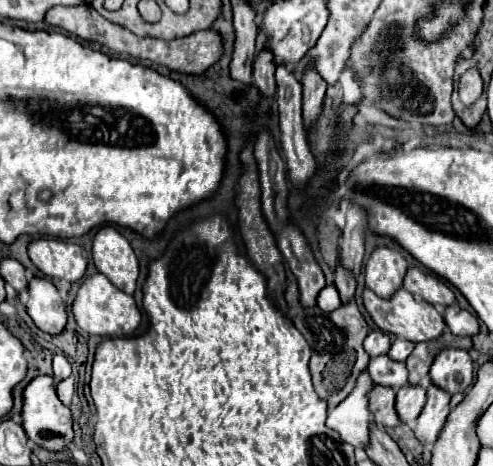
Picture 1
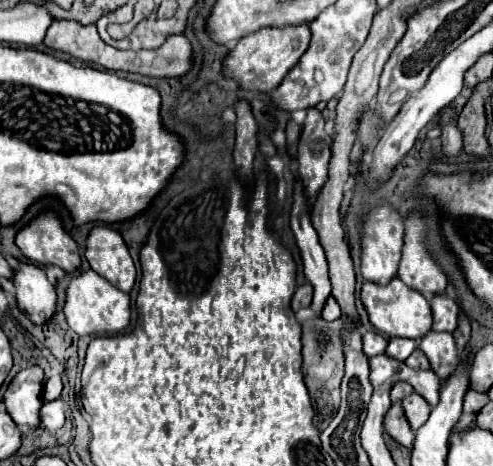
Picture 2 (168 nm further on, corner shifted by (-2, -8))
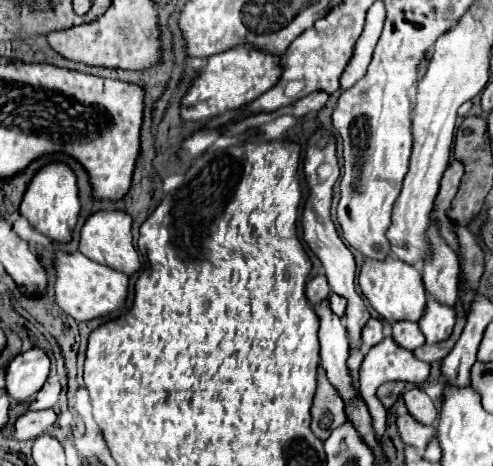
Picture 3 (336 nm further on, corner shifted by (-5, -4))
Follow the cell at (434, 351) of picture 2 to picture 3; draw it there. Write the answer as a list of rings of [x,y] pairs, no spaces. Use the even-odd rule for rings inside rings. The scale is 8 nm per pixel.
[[[430,298],[418,324],[422,334],[426,336],[426,344],[436,344],[446,340],[452,334],[454,322],[456,322],[454,308]]]

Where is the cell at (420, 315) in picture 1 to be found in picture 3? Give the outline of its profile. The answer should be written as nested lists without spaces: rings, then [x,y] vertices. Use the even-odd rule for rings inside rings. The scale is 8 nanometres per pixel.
[[[388,256],[384,260],[374,260],[374,258],[366,258],[358,276],[358,284],[362,294],[368,298],[370,306],[388,322],[396,322],[396,320],[412,320],[418,322],[420,316],[424,314],[424,306],[426,306],[426,290],[422,284],[422,274],[416,266],[404,264],[402,260],[398,260],[396,256]]]

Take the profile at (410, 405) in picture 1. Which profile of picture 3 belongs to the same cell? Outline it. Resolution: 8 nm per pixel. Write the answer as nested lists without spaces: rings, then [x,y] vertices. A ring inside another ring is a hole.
[[[412,388],[402,394],[408,412],[420,422],[420,424],[434,424],[438,418],[438,408],[436,402],[420,388]]]

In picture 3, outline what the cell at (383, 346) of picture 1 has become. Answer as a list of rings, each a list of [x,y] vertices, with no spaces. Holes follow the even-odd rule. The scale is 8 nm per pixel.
[[[370,318],[366,322],[366,326],[362,328],[362,348],[368,350],[374,344],[378,344],[382,338],[384,338],[384,334],[382,334],[382,322],[378,318]]]

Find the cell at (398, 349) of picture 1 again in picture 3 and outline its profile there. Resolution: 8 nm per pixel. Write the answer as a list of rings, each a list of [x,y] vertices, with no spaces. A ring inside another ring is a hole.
[[[410,320],[394,322],[392,324],[392,336],[402,348],[408,348],[408,350],[416,350],[418,346],[424,344],[424,334],[420,332],[418,324],[410,322]]]

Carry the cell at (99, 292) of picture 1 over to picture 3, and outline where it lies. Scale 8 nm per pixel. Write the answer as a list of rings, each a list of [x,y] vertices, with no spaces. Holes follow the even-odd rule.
[[[56,250],[54,252],[54,270],[56,270],[56,282],[54,282],[56,304],[66,314],[70,314],[76,322],[112,314],[112,312],[120,310],[126,300],[128,276],[124,272],[118,272],[110,266],[104,266],[104,264],[98,264],[98,262],[86,258],[78,250],[76,252]]]

